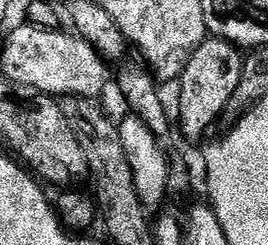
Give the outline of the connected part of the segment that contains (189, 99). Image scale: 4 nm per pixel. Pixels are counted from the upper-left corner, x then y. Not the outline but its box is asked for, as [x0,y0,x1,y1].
[180,36,244,142]

